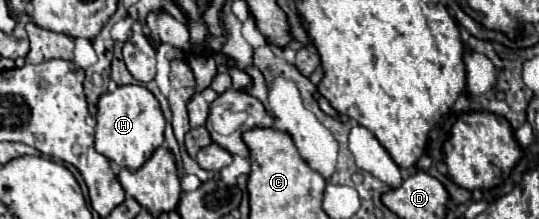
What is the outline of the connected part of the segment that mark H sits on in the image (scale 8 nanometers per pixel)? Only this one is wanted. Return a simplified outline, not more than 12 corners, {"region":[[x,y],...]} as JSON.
{"region":[[143,85],[97,105],[95,151],[139,169],[165,143],[165,117]]}

